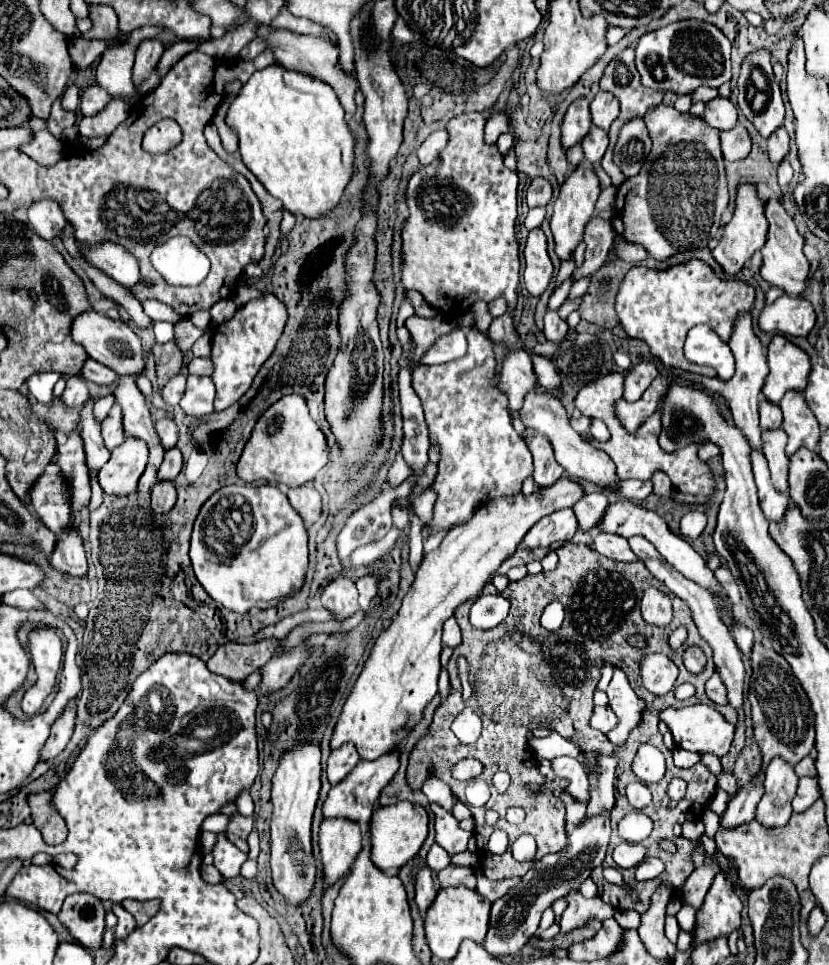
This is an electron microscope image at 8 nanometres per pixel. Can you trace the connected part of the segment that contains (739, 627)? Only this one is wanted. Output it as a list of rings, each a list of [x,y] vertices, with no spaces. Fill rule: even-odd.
[[[736,622],[736,626],[734,626],[734,642],[738,644],[738,648],[740,648],[740,652],[744,654],[744,656],[750,656],[750,650],[752,650],[752,630],[746,626],[746,624],[740,624],[740,622]]]

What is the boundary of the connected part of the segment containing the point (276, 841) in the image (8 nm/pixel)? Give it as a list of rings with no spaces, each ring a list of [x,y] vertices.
[[[298,746],[298,750],[286,752],[272,780],[272,884],[286,898],[286,902],[298,908],[312,894],[316,884],[316,860],[312,854],[312,816],[320,790],[320,746]]]

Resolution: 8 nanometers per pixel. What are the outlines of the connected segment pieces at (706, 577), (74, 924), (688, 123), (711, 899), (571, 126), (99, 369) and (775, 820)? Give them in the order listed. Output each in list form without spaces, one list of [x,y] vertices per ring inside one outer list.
[[[630,500],[610,502],[608,508],[606,508],[606,512],[604,512],[604,516],[602,516],[602,520],[598,522],[596,530],[598,530],[598,532],[608,532],[608,534],[618,534],[618,536],[622,536],[622,538],[644,536],[648,542],[652,542],[652,544],[656,546],[656,550],[658,550],[664,558],[668,558],[668,562],[670,562],[676,570],[680,570],[680,574],[684,574],[686,578],[698,582],[700,586],[708,588],[710,592],[720,592],[720,590],[722,590],[722,588],[718,586],[716,578],[714,578],[714,572],[706,566],[706,562],[702,560],[702,556],[700,556],[684,538],[672,534],[672,532],[668,530],[666,522],[664,522],[656,512],[646,510],[646,508],[640,506],[640,504],[634,504],[634,502],[630,502]]]
[[[70,894],[64,900],[58,918],[68,928],[72,938],[84,948],[102,946],[104,908],[98,898],[90,894]]]
[[[658,104],[644,114],[644,122],[652,138],[650,158],[646,160],[646,166],[642,166],[638,176],[624,180],[624,184],[618,188],[610,222],[618,236],[628,242],[642,244],[654,260],[664,262],[680,252],[706,248],[710,240],[716,238],[720,216],[728,206],[728,182],[720,152],[720,134],[718,130],[710,130],[710,126],[706,126],[702,118],[678,114],[674,106]]]
[[[718,872],[706,894],[702,910],[696,914],[696,920],[702,926],[702,930],[698,930],[698,942],[718,938],[722,934],[728,936],[740,926],[740,912],[742,900],[736,896],[734,886],[726,880],[724,872]]]
[[[580,98],[580,100],[576,100],[576,102],[568,108],[568,112],[566,112],[564,120],[562,120],[562,128],[560,128],[560,130],[562,130],[560,140],[562,140],[562,148],[564,148],[564,150],[580,144],[582,138],[590,132],[592,120],[590,120],[588,104],[590,104],[590,100]]]
[[[92,358],[86,360],[86,366],[82,368],[82,376],[86,380],[92,380],[92,382],[102,384],[102,386],[112,386],[118,378],[118,374],[114,370],[110,370],[108,366],[102,366],[100,362],[94,362]]]
[[[772,758],[764,770],[764,796],[758,804],[756,818],[768,826],[784,826],[792,816],[792,800],[796,796],[798,776],[794,766],[784,758]]]

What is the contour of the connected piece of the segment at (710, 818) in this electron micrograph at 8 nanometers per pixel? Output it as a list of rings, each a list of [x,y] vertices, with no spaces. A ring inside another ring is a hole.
[[[706,810],[706,812],[704,812],[702,822],[704,822],[706,834],[708,834],[710,838],[712,838],[712,836],[718,832],[718,828],[720,828],[720,816],[718,816],[716,812],[712,812],[712,810]]]

